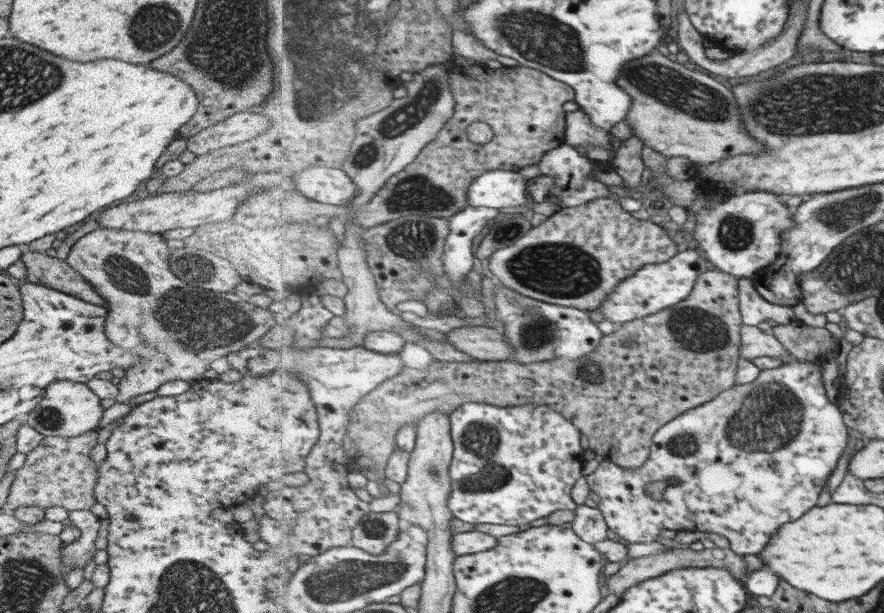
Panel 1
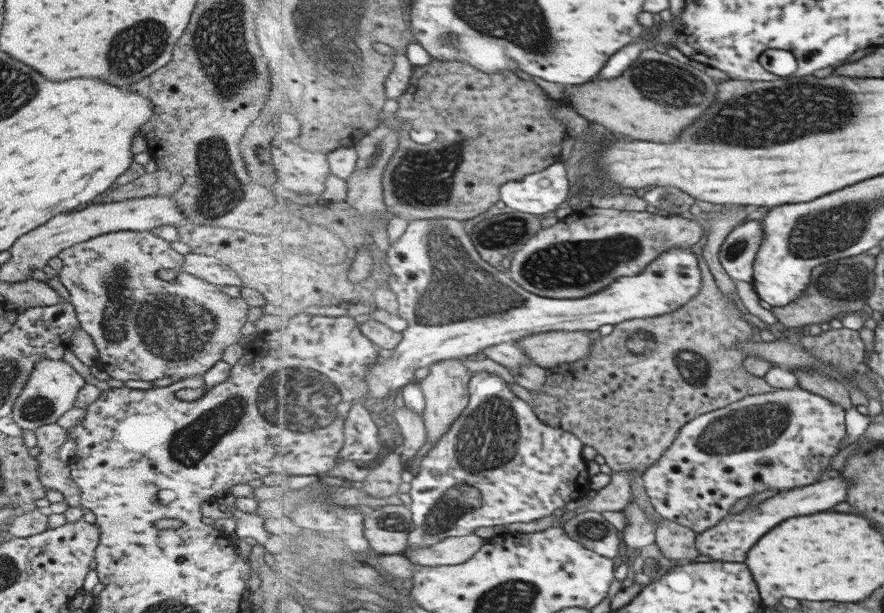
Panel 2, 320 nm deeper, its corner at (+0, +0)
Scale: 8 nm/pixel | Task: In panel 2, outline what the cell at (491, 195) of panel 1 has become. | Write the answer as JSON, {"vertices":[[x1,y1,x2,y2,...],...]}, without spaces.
{"vertices":[[559,161,542,172,528,174,522,179,506,183,502,187,503,202,507,206,519,212,530,212,530,214,552,214,557,212,562,215,567,209,568,198,570,198,570,178,568,178,568,168]]}

